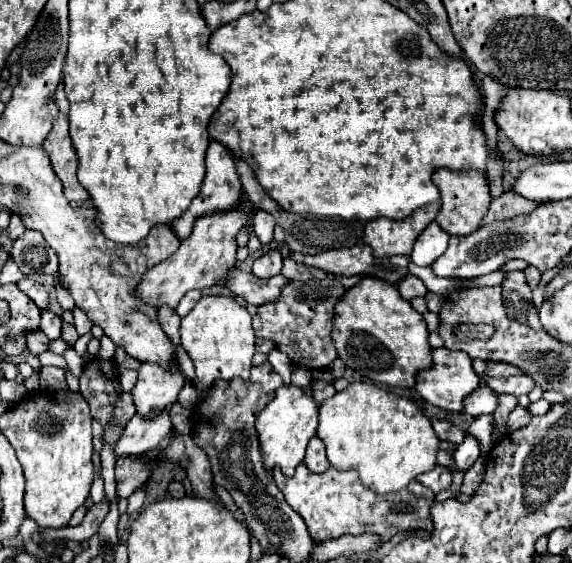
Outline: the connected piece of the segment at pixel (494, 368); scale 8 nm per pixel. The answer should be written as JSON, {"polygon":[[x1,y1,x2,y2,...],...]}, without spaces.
{"polygon":[[488,361,486,373,496,375,496,377,510,377,510,375,520,375,522,371,516,365,506,365,506,363,500,363,500,361]]}

